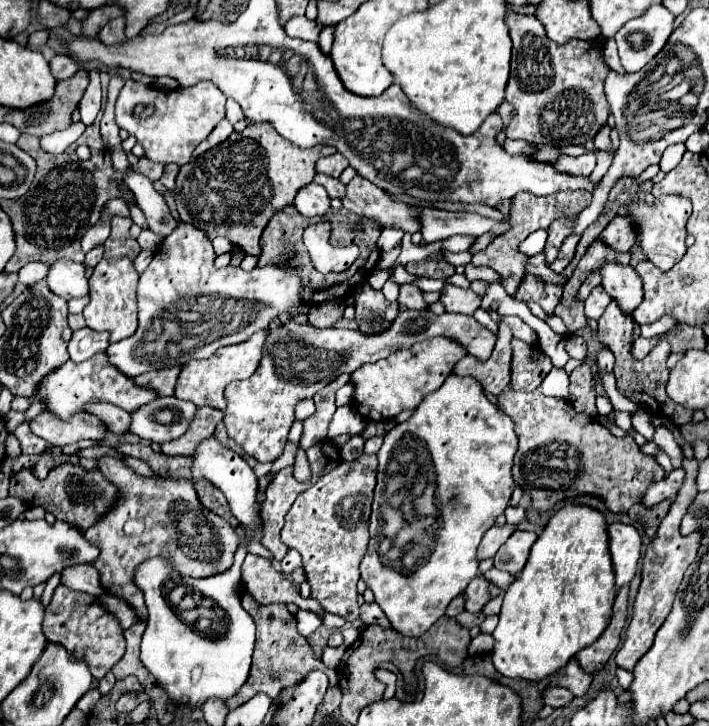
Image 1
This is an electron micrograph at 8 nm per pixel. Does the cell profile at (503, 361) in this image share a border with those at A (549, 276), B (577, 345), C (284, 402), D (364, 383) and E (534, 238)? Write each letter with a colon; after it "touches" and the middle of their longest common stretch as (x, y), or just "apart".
A: apart
B: apart
C: touches (491, 353)
D: touches (457, 362)
E: apart

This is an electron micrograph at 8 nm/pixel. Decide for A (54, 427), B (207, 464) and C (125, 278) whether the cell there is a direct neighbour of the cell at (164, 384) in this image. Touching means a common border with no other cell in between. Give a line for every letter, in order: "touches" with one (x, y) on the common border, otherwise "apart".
A: apart
B: apart
C: apart

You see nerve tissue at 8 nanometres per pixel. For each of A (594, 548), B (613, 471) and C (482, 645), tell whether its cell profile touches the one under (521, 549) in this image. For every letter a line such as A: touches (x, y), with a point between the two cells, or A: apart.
A: touches (529, 553)
B: apart
C: apart

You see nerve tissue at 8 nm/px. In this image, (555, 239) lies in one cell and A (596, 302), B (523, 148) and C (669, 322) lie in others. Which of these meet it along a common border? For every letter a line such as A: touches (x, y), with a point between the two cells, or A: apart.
A: apart
B: apart
C: apart

